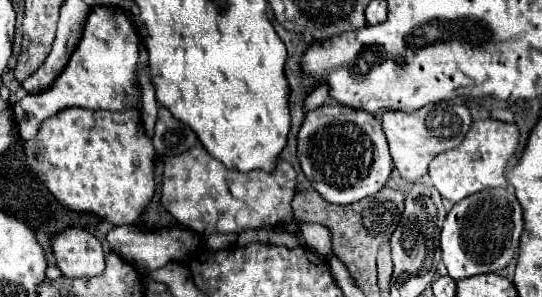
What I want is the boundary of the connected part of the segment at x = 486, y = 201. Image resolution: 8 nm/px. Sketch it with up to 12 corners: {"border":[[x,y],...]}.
{"border":[[513,188],[467,196],[443,222],[447,274],[507,268],[523,232]]}

